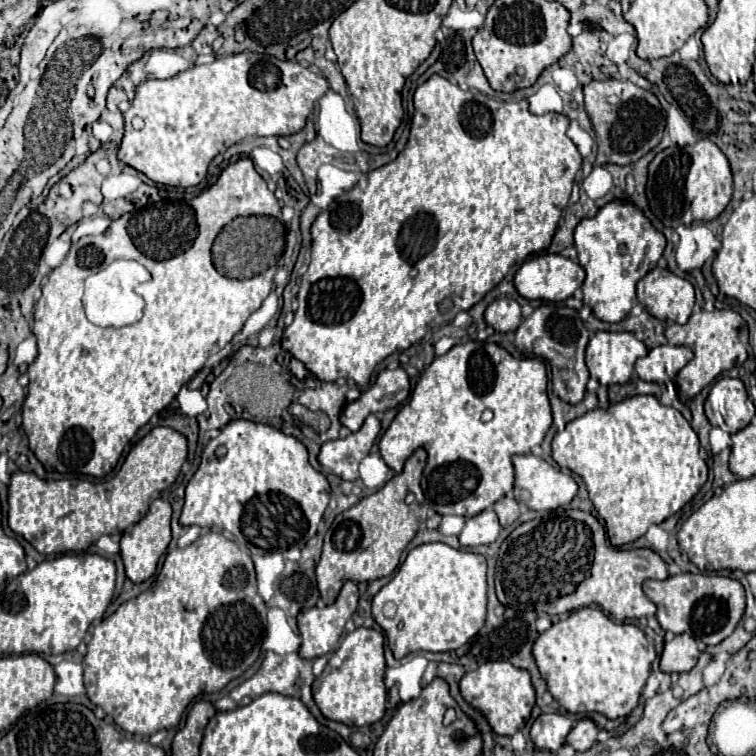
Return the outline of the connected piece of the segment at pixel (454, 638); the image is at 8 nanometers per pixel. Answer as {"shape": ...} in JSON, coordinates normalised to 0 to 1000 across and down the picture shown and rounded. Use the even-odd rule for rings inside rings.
{"shape":[[[561,718],[548,724],[529,747],[516,771],[492,792],[492,816],[511,835],[513,856],[524,872],[548,861],[601,861],[627,843],[643,819],[643,739],[616,729],[598,726],[590,718]]]}

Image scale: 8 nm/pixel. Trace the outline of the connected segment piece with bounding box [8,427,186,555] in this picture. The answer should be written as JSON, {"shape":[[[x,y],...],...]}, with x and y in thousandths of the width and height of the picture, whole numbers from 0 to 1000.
{"shape":[[[225,565],[201,567],[175,597],[169,599],[161,620],[143,636],[122,639],[114,634],[79,634],[56,636],[45,626],[19,626],[11,644],[11,697],[29,708],[50,731],[71,734],[90,729],[114,729],[135,708],[164,705],[172,694],[183,692],[198,668],[198,652],[214,649],[230,639],[235,620],[246,610],[246,578]]]}

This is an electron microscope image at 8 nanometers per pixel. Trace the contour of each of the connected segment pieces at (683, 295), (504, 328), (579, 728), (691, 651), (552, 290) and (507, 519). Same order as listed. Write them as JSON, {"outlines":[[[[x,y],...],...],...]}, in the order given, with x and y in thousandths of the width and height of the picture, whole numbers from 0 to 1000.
{"outlines":[[[[862,356],[841,377],[844,398],[873,425],[907,427],[918,406],[918,380],[884,356]]],[[[672,393],[651,398],[640,411],[640,422],[659,440],[683,438],[688,425],[690,425],[688,403],[680,396],[672,396]]],[[[767,951],[757,967],[751,970],[749,980],[762,991],[762,993],[778,993],[783,988],[783,983],[788,980],[788,959],[780,951]]],[[[902,837],[878,851],[878,861],[873,869],[873,885],[878,890],[905,890],[913,888],[923,874],[923,853],[921,848]]],[[[709,337],[701,340],[683,361],[683,385],[704,398],[741,401],[757,393],[757,388],[770,377],[772,356],[743,337]]],[[[669,655],[667,660],[653,665],[653,676],[656,676],[659,687],[661,687],[661,694],[669,697],[669,694],[675,694],[675,692],[680,692],[685,687],[688,668],[683,665],[683,660],[677,655]]]]}

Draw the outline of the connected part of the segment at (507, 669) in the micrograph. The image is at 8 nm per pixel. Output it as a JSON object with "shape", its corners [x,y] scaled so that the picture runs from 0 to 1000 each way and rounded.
{"shape":[[[646,874],[635,880],[630,888],[616,890],[608,898],[608,917],[622,935],[627,935],[643,948],[646,959],[656,972],[680,972],[683,967],[688,967],[696,959],[709,930],[701,890],[667,874]]]}

